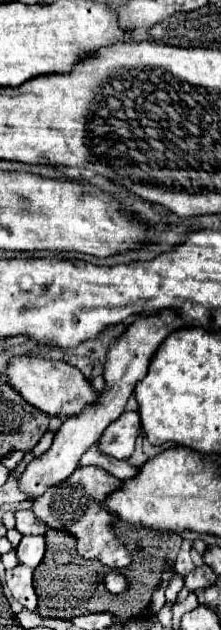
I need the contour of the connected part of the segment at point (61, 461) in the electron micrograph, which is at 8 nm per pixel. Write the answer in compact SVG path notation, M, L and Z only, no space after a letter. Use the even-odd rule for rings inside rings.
M164 309L156 315L150 317L140 317L136 319L124 335L120 335L118 339L114 339L110 343L108 355L106 355L106 363L104 363L104 381L106 381L106 389L98 395L98 399L88 405L86 409L82 409L82 413L66 419L62 423L62 427L58 429L52 447L38 459L30 461L26 471L20 477L20 489L26 493L28 499L32 497L40 497L48 487L56 485L58 481L70 477L70 473L74 473L74 469L80 463L80 457L84 455L84 451L88 451L102 435L102 431L120 415L124 413L124 405L128 401L128 397L134 393L136 383L146 377L148 371L148 363L150 357L158 345L168 337L168 333L174 331L174 321L178 319L178 313L174 309Z

